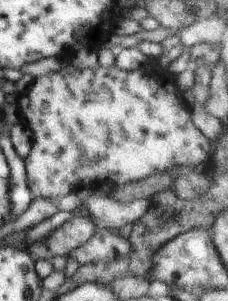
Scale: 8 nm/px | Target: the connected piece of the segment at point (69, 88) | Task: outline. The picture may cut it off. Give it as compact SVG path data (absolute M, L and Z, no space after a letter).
M99 63L94 67L78 69L73 65L66 66L60 71L41 76L34 80L31 87L24 93L20 94L16 101L21 121L31 131L31 150L25 161L27 171L28 187L32 190L33 197L40 199L56 199L64 197L68 193L75 193L80 189L82 184L102 184L110 182L113 185L128 183L128 181L138 181L146 179L150 175L157 174L159 171L166 171L174 168L176 165L190 165L196 167L204 161L209 161L212 155L210 140L194 125L191 118L191 112L181 96L180 89L176 83L173 74L157 66L152 69L147 64L140 66L138 69L131 71L119 69L117 66L104 67Z

